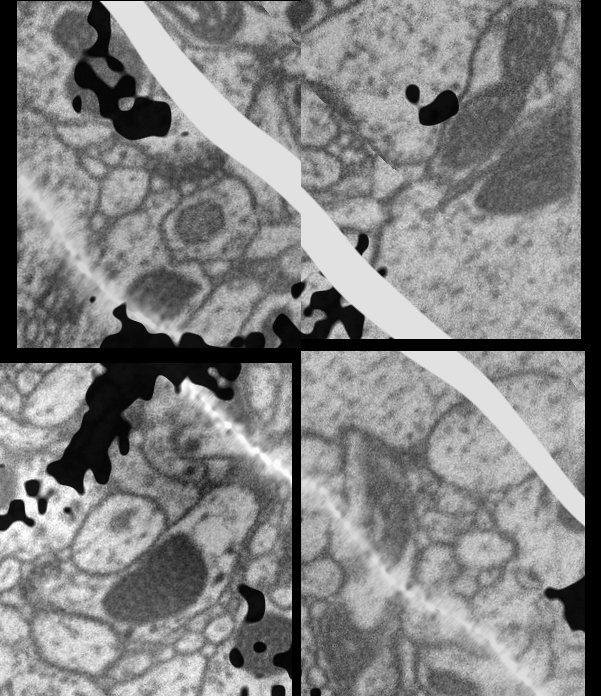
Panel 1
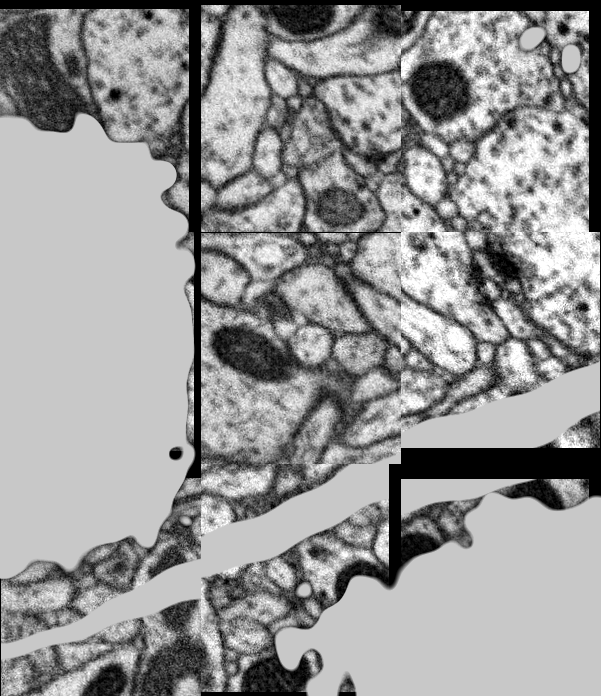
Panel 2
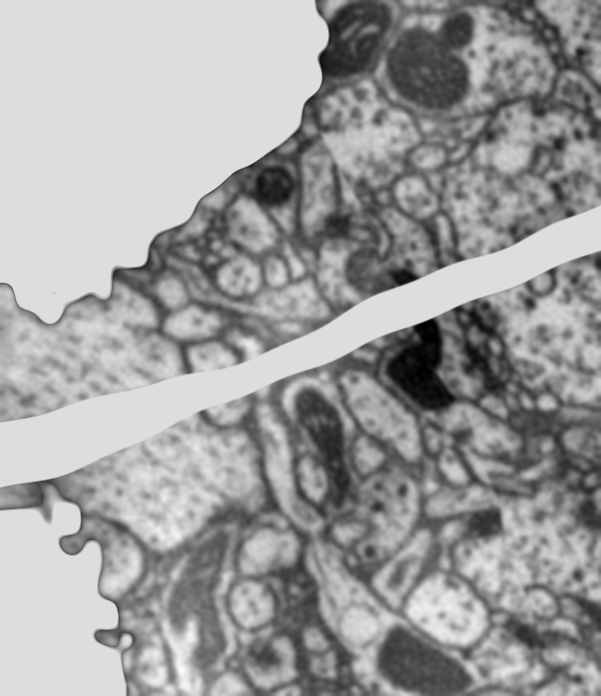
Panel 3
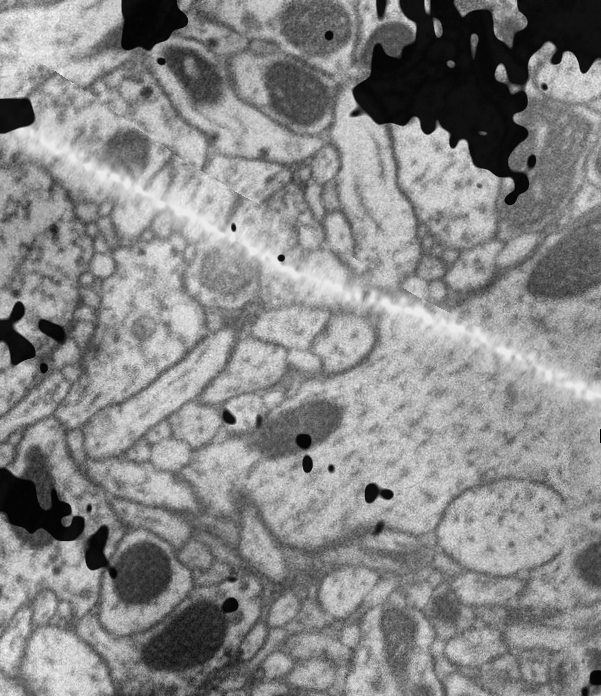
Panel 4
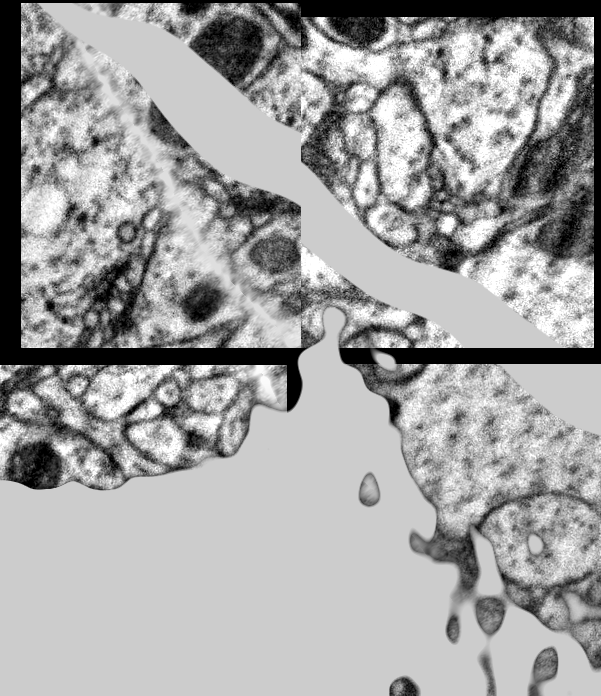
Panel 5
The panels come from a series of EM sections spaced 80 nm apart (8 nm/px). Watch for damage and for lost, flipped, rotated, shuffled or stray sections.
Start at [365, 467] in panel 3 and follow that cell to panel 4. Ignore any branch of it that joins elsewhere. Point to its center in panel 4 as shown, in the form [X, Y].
[196, 425]

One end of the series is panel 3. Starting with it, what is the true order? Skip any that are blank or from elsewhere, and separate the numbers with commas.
3, 1, 5, 2, 4

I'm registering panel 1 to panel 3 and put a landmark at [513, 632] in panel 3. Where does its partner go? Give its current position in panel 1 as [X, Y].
[52, 568]

